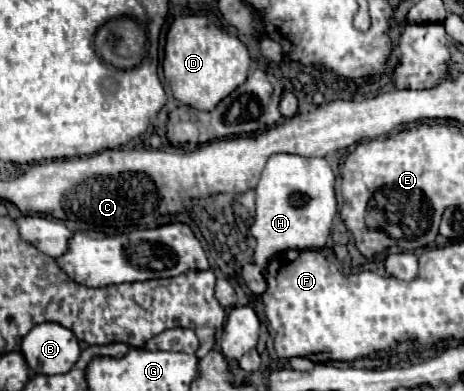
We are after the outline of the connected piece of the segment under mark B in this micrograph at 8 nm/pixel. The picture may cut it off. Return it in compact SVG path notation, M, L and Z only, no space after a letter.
M51 321L35 325L21 341L21 353L25 355L33 373L57 375L67 373L79 359L81 347L77 337Z

